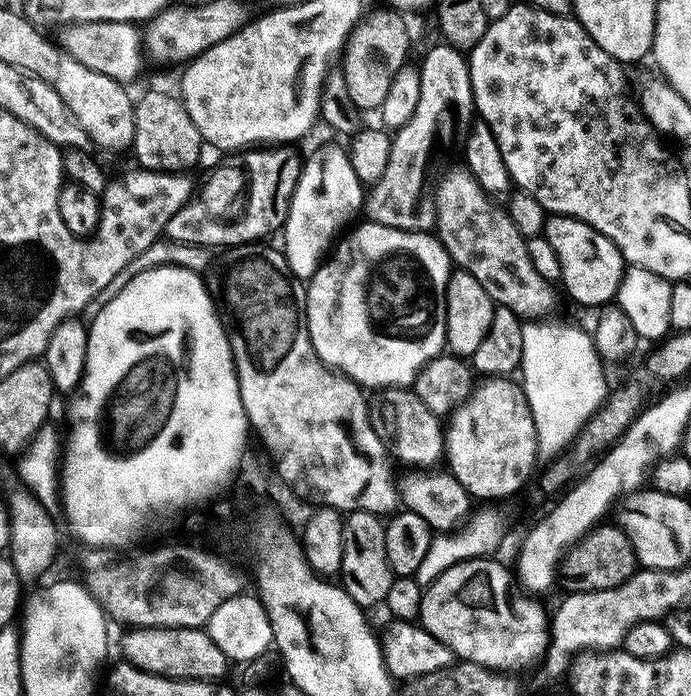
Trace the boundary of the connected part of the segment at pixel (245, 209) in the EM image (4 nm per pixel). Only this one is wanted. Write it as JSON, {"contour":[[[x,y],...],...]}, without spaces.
{"contour":[[[260,146],[257,147],[255,150],[244,150],[239,153],[240,156],[236,160],[236,164],[240,168],[248,168],[248,180],[252,185],[247,185],[246,188],[246,206],[242,206],[242,208],[239,209],[240,214],[226,214],[226,218],[228,219],[227,224],[216,224],[215,222],[207,222],[206,224],[200,221],[203,221],[204,215],[202,215],[202,210],[192,202],[189,202],[184,205],[183,208],[181,208],[180,212],[178,214],[174,214],[174,218],[172,221],[169,222],[167,229],[166,229],[166,236],[169,241],[173,241],[175,243],[181,244],[181,245],[195,245],[198,241],[195,240],[200,240],[204,239],[206,243],[208,244],[220,244],[219,246],[239,246],[242,244],[247,244],[249,242],[260,242],[263,241],[265,238],[264,236],[268,236],[271,234],[271,232],[276,232],[279,233],[281,229],[283,229],[284,224],[287,222],[287,216],[288,216],[288,211],[291,208],[291,200],[292,200],[292,195],[295,194],[295,188],[296,188],[296,183],[298,183],[299,178],[301,176],[301,169],[302,169],[302,156],[300,158],[299,154],[295,152],[294,149],[295,147],[292,146]]]}

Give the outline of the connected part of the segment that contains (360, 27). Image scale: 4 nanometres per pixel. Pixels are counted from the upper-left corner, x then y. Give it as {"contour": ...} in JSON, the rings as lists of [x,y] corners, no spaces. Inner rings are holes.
{"contour":[[[385,6],[376,8],[373,12],[365,11],[361,15],[342,49],[346,90],[350,94],[350,102],[354,102],[357,110],[380,109],[382,102],[386,102],[386,94],[390,94],[390,82],[394,82],[394,74],[398,74],[398,70],[409,63],[408,51],[412,46],[414,40],[407,33],[406,22],[401,13]]]}

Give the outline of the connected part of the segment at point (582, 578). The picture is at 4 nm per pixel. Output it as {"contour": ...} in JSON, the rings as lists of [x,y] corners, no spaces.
{"contour":[[[604,522],[591,528],[588,533],[576,543],[568,547],[568,551],[560,557],[558,565],[558,584],[565,589],[565,593],[610,590],[611,587],[622,586],[635,572],[638,571],[636,551],[630,538],[615,523]]]}

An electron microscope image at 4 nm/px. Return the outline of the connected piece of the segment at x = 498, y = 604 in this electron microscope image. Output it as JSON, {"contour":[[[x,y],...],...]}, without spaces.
{"contour":[[[496,558],[458,562],[423,589],[419,623],[430,634],[434,634],[434,638],[441,640],[461,661],[469,664],[477,664],[478,661],[484,660],[482,667],[496,670],[499,664],[520,664],[520,660],[532,660],[532,656],[536,656],[540,648],[548,647],[544,645],[545,636],[540,636],[536,612],[528,612],[528,616],[532,616],[532,620],[528,620],[528,616],[524,616],[524,612],[520,612],[520,608],[513,604],[512,580],[514,584],[513,573],[511,576]]]}

